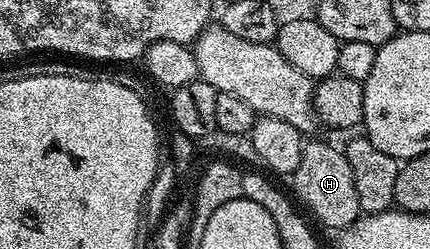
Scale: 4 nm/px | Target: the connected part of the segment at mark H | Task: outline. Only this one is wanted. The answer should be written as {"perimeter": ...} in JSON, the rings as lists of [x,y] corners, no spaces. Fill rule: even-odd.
{"perimeter":[[[307,143],[300,154],[300,166],[296,166],[292,183],[296,200],[298,195],[297,203],[324,227],[341,230],[359,219],[362,207],[356,198],[356,182],[352,182],[352,166],[348,166],[348,158],[341,147]]]}

